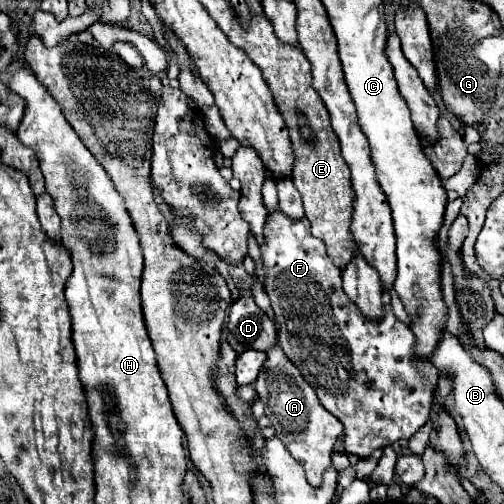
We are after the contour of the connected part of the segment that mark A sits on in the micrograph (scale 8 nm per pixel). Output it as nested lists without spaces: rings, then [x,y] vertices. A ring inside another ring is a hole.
[[[278,343],[268,351],[268,359],[260,369],[254,387],[258,397],[266,405],[266,415],[272,419],[276,437],[280,437],[280,441],[284,441],[292,457],[296,457],[296,461],[304,465],[310,485],[320,485],[320,477],[324,469],[332,465],[330,453],[334,449],[338,435],[342,433],[342,423],[320,405],[314,389],[310,389],[310,385],[304,381],[304,377],[292,365],[292,361],[284,355]]]

